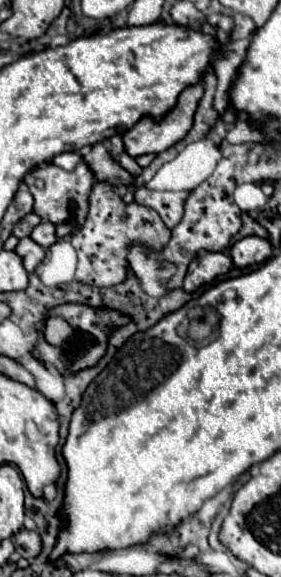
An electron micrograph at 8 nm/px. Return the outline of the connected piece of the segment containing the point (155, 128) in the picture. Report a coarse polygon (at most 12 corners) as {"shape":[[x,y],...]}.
{"shape":[[202,83],[180,93],[160,121],[144,115],[124,133],[132,157],[162,153],[192,127]]}

